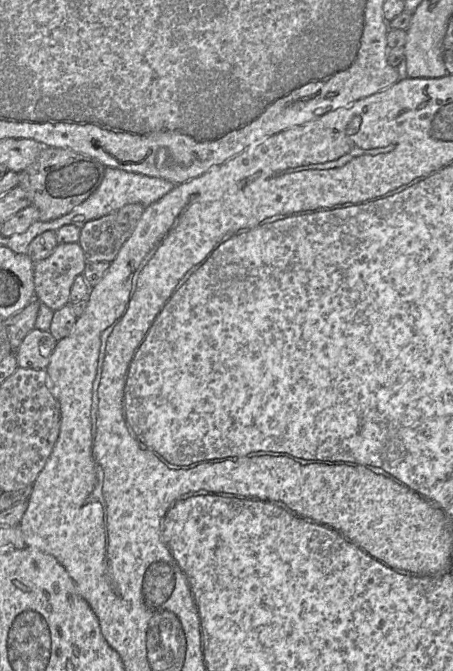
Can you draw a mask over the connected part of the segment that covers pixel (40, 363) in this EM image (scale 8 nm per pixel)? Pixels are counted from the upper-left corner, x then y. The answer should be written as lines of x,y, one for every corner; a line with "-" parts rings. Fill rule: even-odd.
33,329
13,352
19,368
45,370
57,344
49,331

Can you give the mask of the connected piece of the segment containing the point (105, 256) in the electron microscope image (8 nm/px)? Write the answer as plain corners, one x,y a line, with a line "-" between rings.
132,203
87,222
79,239
87,263
111,263
133,233
144,210
142,204

